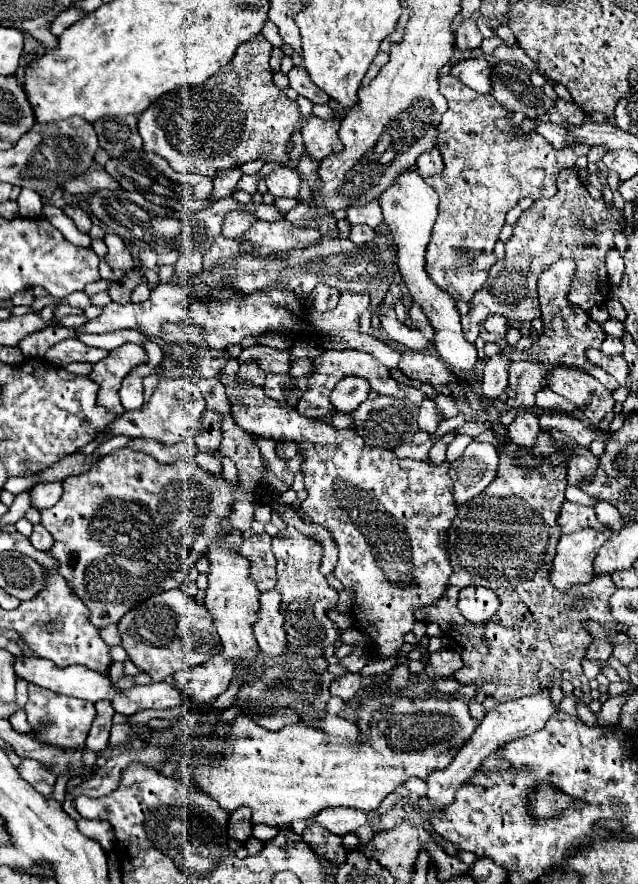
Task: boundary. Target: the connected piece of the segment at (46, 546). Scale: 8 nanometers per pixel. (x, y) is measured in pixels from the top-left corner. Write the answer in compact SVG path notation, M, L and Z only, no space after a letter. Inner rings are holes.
M36 524L36 526L34 526L34 532L32 532L32 536L30 536L30 542L32 542L32 546L38 548L38 550L50 550L54 538L52 538L52 534L50 534L42 524Z

